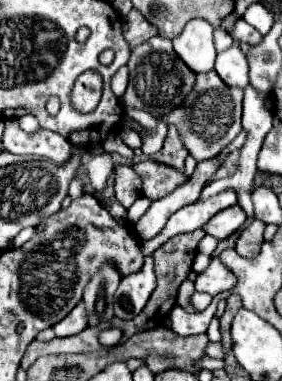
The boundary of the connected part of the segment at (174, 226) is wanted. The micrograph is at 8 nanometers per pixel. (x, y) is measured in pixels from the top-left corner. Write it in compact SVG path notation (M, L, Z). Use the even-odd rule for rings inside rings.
M225 190L205 202L195 202L195 204L189 204L185 208L181 208L177 214L173 214L169 218L169 222L165 224L165 230L161 230L159 236L155 236L153 240L149 242L141 242L141 248L143 248L143 254L153 254L163 242L167 242L171 236L177 236L177 234L185 234L185 232L193 232L197 228L203 228L205 222L209 222L215 214L219 214L221 210L229 208L235 204L235 194L233 190Z

